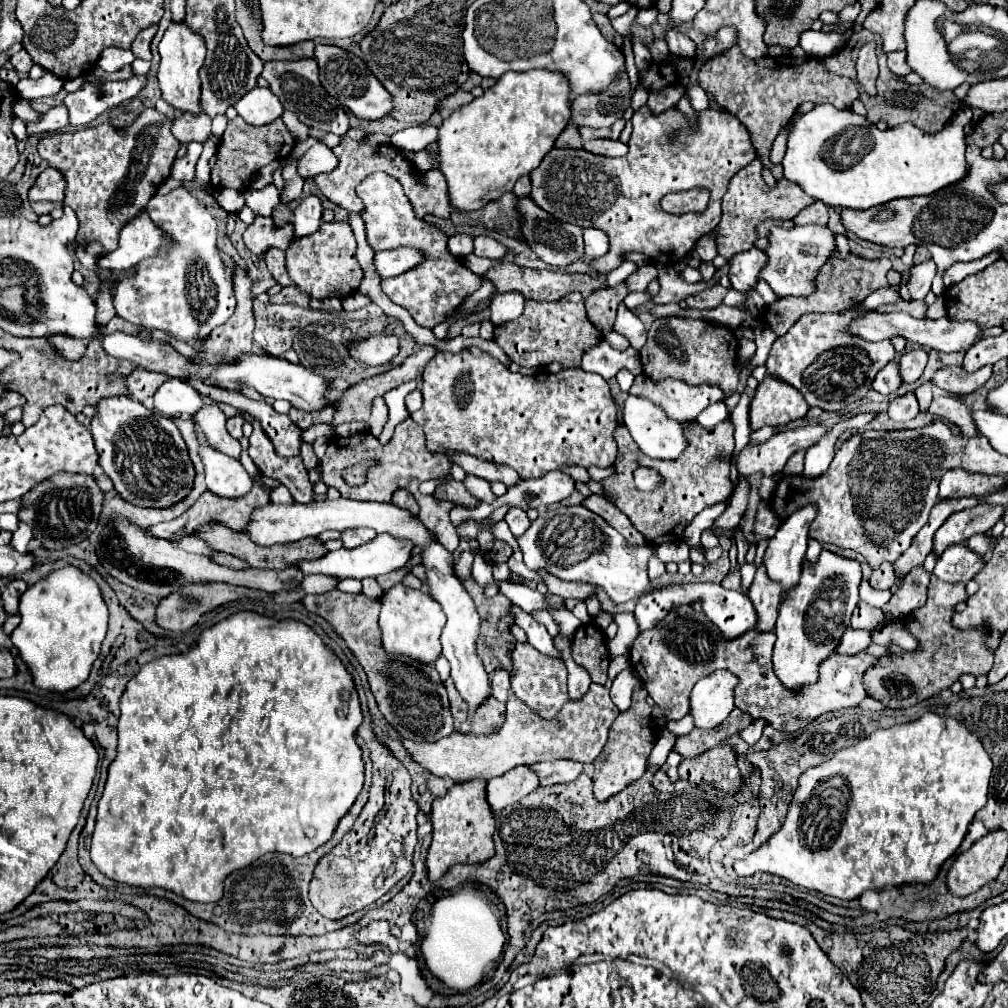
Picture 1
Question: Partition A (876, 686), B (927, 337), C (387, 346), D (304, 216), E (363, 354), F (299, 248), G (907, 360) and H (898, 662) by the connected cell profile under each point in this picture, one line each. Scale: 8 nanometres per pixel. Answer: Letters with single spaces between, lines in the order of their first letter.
A H
B
C E
D
F
G

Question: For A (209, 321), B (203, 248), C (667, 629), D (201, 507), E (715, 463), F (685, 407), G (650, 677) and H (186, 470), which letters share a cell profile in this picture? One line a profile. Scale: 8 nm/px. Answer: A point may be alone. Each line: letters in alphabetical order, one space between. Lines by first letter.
A B
C G
D
E
F
H

